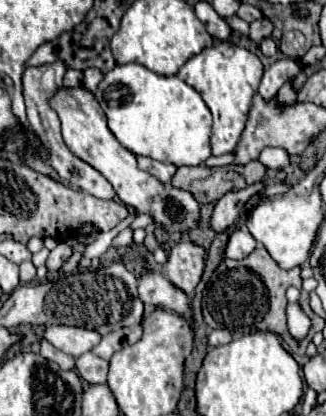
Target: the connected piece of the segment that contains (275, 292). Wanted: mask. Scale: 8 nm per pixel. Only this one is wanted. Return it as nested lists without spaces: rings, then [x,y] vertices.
[[[257,245],[253,253],[249,253],[245,259],[233,261],[223,257],[217,269],[213,271],[205,291],[203,291],[203,319],[211,329],[227,329],[233,333],[233,337],[255,333],[255,331],[273,331],[285,339],[289,347],[293,347],[293,339],[287,333],[285,323],[285,291],[289,285],[295,285],[301,289],[301,277],[299,267],[295,269],[281,269],[267,249],[263,245]]]

